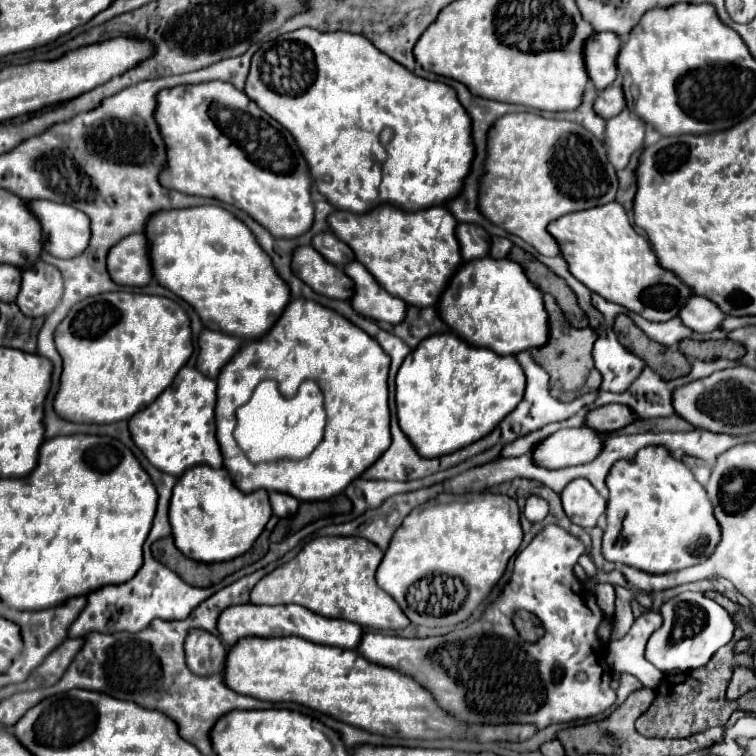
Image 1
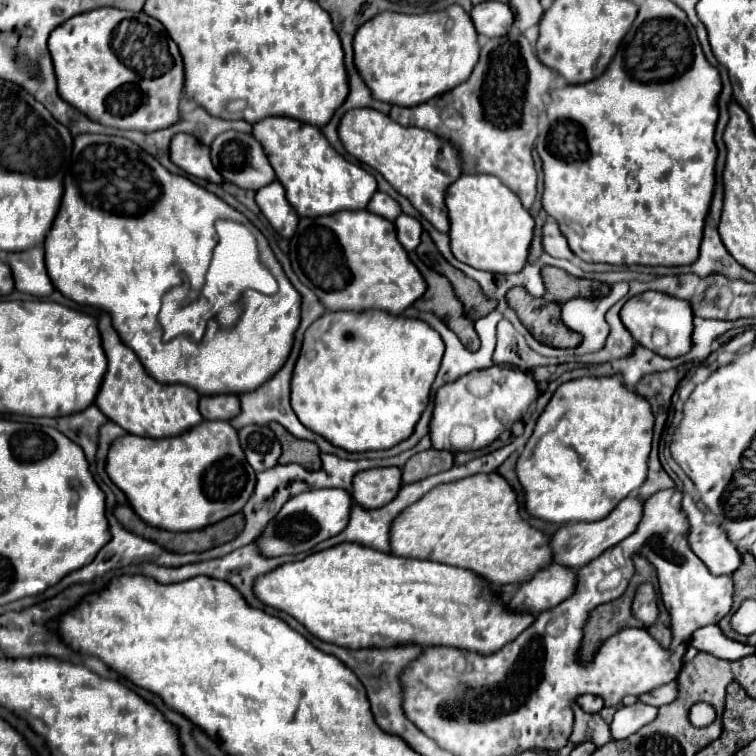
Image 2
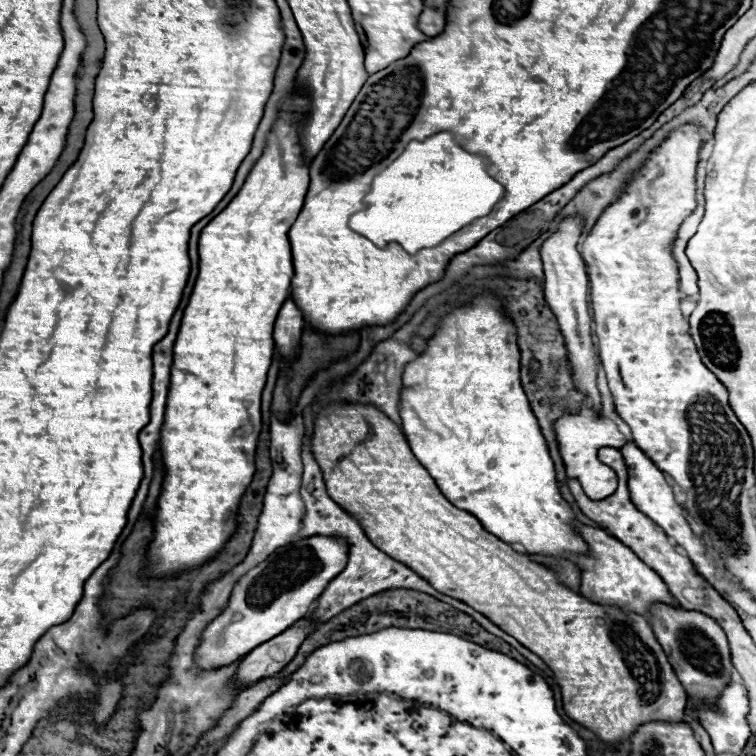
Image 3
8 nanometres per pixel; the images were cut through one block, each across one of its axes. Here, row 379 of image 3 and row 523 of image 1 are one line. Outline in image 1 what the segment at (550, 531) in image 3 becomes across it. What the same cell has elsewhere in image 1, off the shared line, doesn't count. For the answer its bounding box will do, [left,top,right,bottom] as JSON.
[376,492,522,628]

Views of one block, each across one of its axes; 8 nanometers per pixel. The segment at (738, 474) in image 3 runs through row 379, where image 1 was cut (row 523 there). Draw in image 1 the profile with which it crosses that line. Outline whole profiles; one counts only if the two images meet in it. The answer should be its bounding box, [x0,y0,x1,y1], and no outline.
[602,446,720,574]

